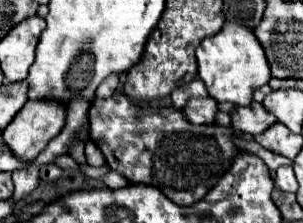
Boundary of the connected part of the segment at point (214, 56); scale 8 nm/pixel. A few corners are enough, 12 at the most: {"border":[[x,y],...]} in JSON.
{"border":[[225,22],[197,48],[217,102],[247,106],[271,80],[253,30]]}

